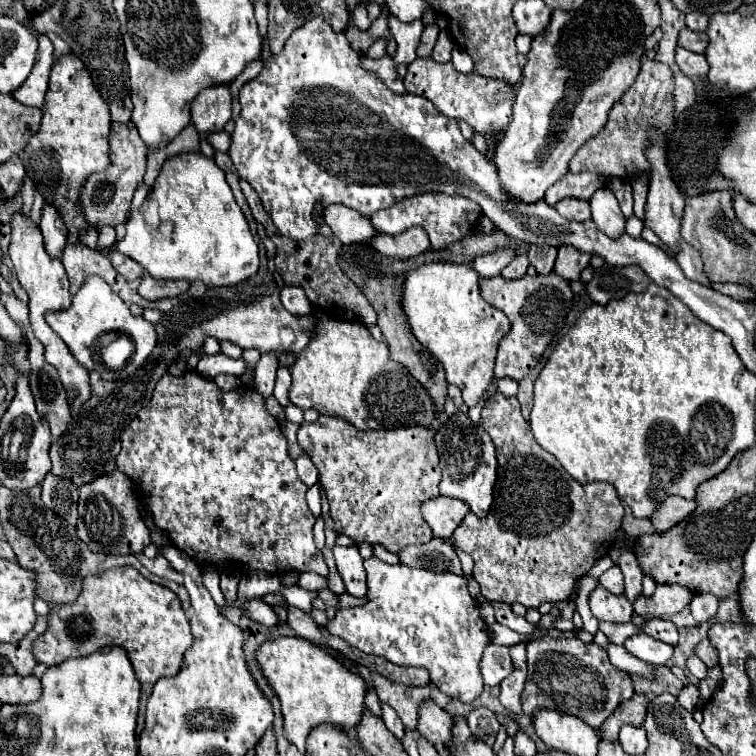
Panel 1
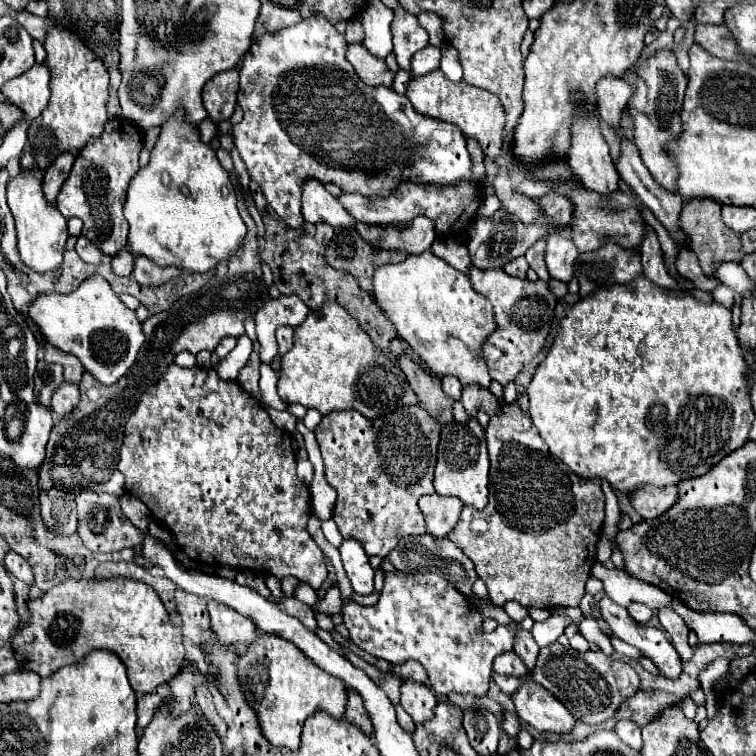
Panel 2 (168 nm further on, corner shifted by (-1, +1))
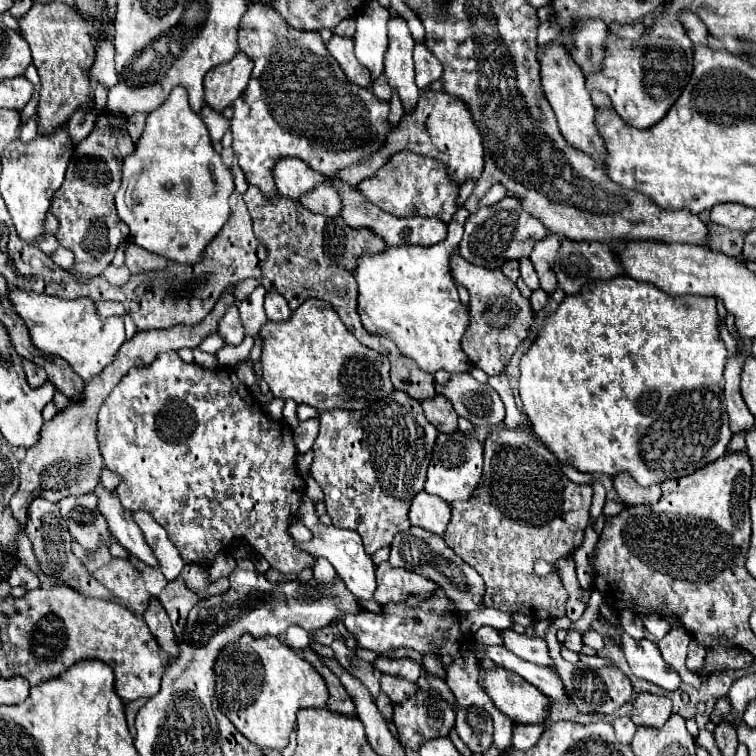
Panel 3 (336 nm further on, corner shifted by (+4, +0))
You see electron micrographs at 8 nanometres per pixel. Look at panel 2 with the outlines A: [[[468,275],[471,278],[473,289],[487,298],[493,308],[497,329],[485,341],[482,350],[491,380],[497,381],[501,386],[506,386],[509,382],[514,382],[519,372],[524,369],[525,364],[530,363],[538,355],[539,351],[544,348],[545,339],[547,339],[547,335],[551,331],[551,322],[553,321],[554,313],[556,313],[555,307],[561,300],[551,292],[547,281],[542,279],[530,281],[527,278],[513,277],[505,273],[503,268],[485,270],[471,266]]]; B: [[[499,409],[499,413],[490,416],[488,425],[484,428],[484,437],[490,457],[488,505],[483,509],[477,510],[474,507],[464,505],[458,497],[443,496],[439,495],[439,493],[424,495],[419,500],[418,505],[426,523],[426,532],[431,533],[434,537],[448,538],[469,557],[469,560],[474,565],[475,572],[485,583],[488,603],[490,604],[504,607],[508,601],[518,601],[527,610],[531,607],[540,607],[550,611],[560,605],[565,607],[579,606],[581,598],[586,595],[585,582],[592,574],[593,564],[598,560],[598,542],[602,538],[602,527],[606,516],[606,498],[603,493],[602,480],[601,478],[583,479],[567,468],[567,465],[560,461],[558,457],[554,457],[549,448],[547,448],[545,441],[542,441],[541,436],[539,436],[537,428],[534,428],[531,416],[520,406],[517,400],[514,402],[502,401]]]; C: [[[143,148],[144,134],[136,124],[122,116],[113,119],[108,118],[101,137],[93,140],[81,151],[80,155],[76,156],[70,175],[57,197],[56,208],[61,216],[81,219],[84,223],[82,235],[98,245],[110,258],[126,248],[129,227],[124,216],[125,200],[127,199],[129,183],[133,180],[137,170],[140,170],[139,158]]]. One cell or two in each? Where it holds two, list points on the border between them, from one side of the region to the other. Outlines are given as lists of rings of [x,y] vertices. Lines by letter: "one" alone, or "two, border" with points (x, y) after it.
A: one
B: two, border (464, 505), (454, 527), (447, 534), (448, 537)
C: one

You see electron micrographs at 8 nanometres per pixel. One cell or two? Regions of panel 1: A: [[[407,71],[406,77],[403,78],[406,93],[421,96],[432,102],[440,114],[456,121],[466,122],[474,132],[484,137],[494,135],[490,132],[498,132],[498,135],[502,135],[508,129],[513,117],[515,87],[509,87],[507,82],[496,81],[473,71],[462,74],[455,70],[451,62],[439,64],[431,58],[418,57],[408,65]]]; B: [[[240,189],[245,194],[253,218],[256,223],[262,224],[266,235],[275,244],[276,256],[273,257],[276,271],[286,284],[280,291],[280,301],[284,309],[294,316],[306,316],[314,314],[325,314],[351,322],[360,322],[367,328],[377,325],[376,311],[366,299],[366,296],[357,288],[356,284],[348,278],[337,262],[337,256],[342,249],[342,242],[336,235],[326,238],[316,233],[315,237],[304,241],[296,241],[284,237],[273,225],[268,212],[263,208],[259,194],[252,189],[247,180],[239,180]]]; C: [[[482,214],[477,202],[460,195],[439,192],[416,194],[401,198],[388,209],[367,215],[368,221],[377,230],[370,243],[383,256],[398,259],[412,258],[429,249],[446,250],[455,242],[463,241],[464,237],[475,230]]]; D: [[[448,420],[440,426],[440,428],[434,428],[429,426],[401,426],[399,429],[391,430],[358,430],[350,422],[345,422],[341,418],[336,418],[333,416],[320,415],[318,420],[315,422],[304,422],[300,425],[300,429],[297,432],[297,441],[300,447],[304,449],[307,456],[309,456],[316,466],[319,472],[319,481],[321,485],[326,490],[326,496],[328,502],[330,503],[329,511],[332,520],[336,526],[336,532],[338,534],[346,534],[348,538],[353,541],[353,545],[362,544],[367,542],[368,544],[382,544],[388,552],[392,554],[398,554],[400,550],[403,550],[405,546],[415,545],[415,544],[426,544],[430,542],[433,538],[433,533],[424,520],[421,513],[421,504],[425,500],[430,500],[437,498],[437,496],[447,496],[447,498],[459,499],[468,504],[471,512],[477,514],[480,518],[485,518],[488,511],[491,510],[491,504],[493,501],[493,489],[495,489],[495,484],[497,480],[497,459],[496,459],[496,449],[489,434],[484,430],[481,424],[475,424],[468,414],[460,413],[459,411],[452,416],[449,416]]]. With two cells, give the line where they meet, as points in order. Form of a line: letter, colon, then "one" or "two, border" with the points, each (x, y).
A: one
B: two, border (285, 286), (298, 285), (303, 290), (314, 311)
C: two, border (377, 233), (397, 233), (412, 226), (419, 226), (427, 234), (431, 248)
D: two, border (435, 428), (434, 442), (441, 473), (438, 491), (441, 494)

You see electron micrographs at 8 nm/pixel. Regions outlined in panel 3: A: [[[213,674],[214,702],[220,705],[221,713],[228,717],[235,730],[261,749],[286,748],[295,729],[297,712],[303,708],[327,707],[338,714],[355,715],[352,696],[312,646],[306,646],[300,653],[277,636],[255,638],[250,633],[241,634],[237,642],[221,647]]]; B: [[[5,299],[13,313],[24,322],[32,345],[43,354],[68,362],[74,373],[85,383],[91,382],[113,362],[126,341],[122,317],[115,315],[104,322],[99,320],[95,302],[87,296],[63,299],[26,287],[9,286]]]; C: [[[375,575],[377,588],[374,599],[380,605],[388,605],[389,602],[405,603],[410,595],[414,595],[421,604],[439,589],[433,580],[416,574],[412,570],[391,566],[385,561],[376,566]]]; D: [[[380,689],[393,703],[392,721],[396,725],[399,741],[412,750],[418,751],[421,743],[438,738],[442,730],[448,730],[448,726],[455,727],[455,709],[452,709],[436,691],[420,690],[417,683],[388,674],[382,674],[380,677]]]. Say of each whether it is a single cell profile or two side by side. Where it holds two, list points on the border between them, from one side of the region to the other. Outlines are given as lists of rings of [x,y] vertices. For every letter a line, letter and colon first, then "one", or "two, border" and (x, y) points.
A: two, border (302, 653), (305, 660), (324, 680), (328, 692), (325, 702), (326, 706)
B: one
C: one
D: two, border (419, 689), (402, 701), (393, 703)

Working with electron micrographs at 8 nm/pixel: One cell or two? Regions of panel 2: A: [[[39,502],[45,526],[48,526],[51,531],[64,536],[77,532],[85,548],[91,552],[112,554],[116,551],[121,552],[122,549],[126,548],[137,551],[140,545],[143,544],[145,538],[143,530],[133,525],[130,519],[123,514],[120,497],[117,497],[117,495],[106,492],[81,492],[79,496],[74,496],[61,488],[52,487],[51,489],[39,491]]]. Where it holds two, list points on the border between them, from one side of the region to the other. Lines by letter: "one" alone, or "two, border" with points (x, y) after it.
A: two, border (76, 496), (77, 514), (77, 531)

